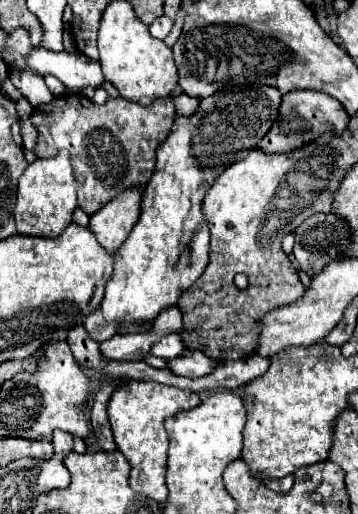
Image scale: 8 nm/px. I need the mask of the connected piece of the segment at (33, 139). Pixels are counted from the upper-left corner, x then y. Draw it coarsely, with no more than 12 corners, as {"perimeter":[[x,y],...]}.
{"perimeter":[[31,123],[21,125],[23,147],[37,147],[37,129]]}

